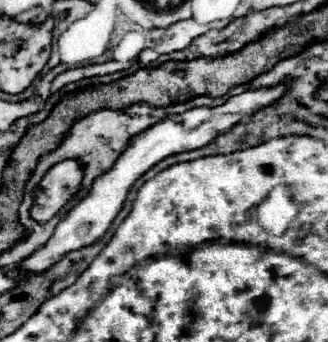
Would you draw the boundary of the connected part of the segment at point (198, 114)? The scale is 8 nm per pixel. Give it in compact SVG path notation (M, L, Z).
M281 82L277 86L263 86L257 90L245 90L243 94L231 96L225 104L215 106L215 108L207 108L207 106L199 106L199 108L191 108L183 114L171 114L165 116L163 120L159 120L157 124L149 126L147 130L143 130L141 134L133 136L127 144L127 148L121 152L121 156L115 160L115 164L103 172L101 176L97 176L93 180L93 186L89 190L89 194L85 198L81 198L67 214L65 218L57 224L53 236L49 238L47 244L43 244L39 250L35 250L31 256L27 256L21 264L19 264L19 272L21 276L27 274L43 274L47 272L53 264L57 264L65 254L91 246L95 244L111 226L113 218L119 214L127 192L131 188L131 184L145 174L151 166L155 166L157 162L161 162L163 158L171 156L171 154L179 154L179 152L187 152L187 150L195 150L201 146L207 146L209 142L213 142L219 134L231 130L235 124L239 124L239 120L243 120L245 116L251 116L255 112L259 112L265 106L271 106L273 102L277 102L279 98L283 98L287 94L287 86Z

